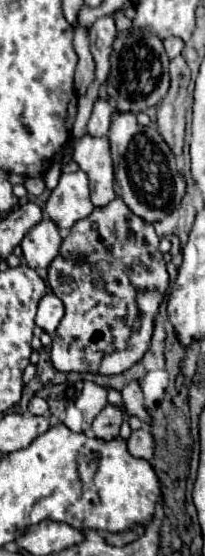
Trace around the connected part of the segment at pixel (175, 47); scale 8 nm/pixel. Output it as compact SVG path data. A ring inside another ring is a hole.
M168 37L168 39L164 39L164 47L166 47L168 57L174 59L176 55L180 55L180 51L182 51L182 47L184 47L184 41L178 39L178 37Z

